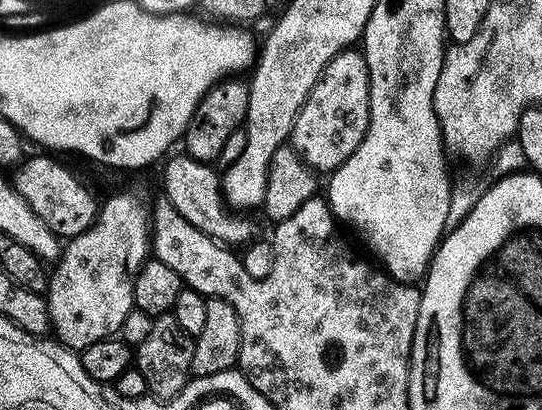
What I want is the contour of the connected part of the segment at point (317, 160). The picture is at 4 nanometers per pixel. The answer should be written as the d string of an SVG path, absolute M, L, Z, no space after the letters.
M346 49L340 51L333 60L323 69L321 80L311 89L307 101L299 109L295 117L295 125L291 136L291 145L303 157L308 167L318 173L324 171L340 172L344 168L347 157L359 149L363 137L367 133L369 124L369 70L364 54L357 49Z

